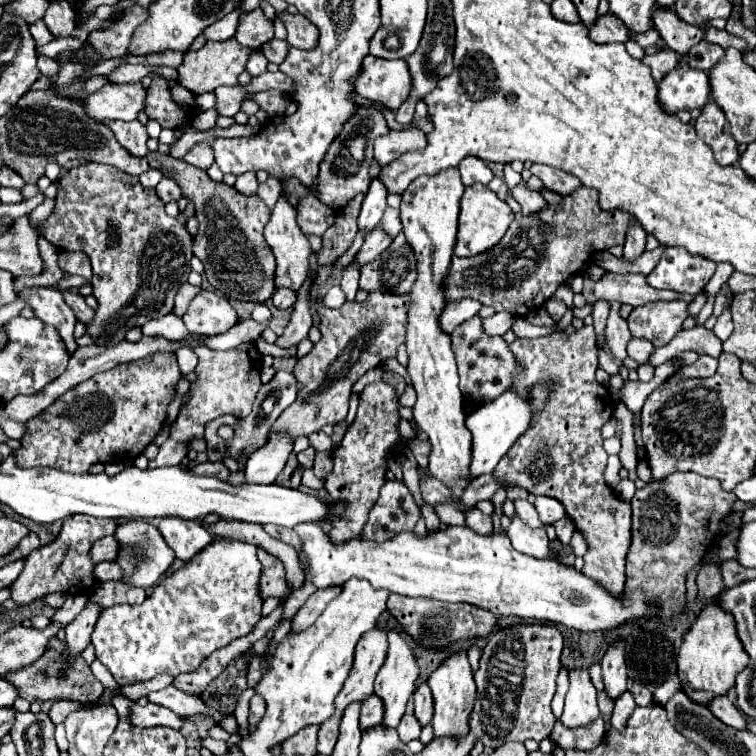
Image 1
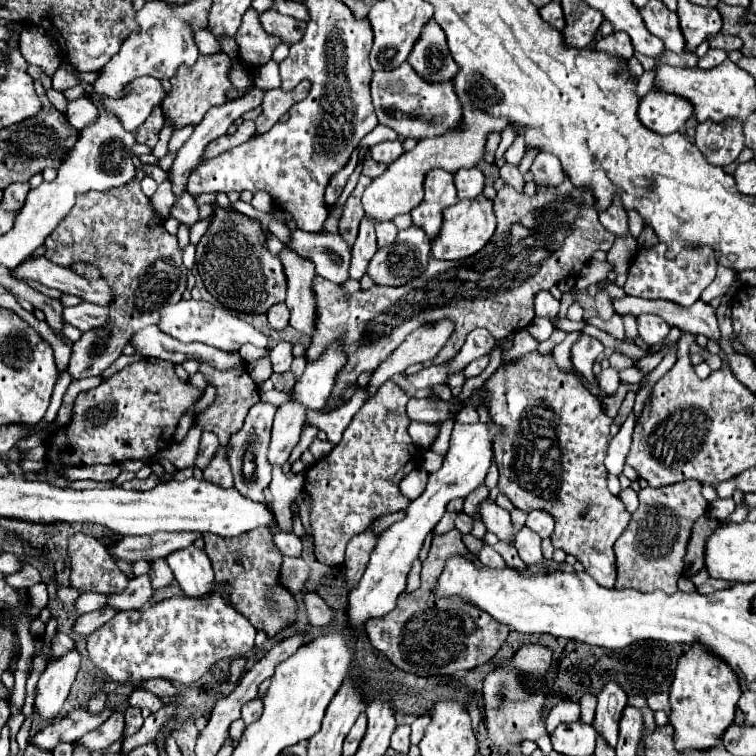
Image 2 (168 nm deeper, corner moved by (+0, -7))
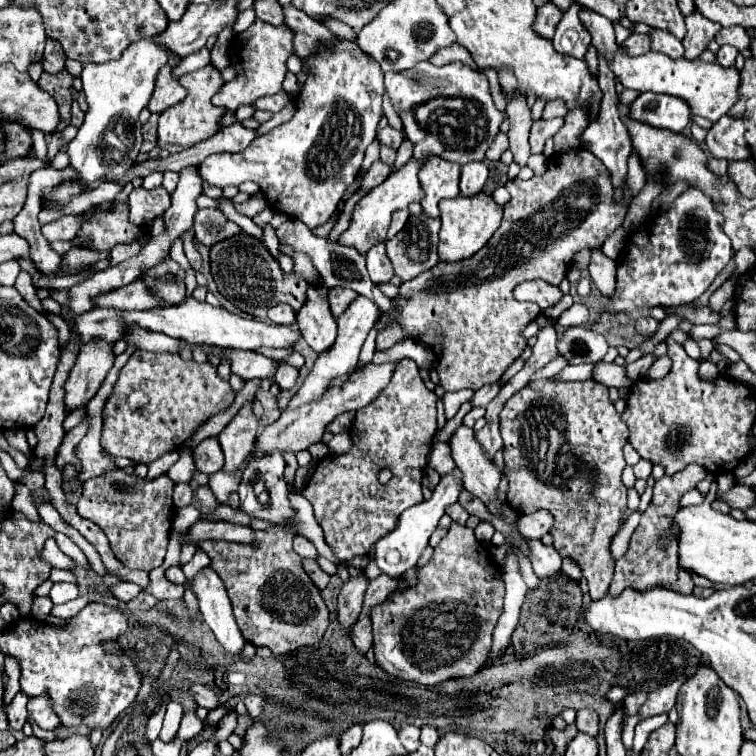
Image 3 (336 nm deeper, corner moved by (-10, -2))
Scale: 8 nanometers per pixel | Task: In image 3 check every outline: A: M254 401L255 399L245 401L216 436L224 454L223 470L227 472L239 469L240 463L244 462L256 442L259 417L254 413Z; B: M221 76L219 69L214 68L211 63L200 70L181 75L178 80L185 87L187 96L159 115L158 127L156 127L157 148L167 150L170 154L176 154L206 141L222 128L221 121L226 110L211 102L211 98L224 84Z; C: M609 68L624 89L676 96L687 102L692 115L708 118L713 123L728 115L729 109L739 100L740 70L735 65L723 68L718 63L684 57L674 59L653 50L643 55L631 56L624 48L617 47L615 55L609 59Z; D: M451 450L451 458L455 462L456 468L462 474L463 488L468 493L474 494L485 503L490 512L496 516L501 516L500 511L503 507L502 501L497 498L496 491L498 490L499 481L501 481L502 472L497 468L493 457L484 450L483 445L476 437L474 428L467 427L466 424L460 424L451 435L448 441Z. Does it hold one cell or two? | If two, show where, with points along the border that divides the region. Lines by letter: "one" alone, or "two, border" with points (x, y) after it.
A: one
B: one
C: one
D: one

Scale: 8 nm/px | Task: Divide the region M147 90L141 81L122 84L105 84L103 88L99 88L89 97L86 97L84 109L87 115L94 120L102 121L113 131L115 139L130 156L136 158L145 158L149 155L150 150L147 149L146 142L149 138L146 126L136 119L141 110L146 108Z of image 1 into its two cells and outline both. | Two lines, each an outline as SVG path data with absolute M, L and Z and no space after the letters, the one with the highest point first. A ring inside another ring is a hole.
M141 81L122 84L105 84L89 97L84 109L97 121L132 121L146 108L147 90Z
M138 119L132 121L104 121L106 126L113 131L115 139L130 156L145 158L149 155L146 142L149 138L146 126L143 126Z

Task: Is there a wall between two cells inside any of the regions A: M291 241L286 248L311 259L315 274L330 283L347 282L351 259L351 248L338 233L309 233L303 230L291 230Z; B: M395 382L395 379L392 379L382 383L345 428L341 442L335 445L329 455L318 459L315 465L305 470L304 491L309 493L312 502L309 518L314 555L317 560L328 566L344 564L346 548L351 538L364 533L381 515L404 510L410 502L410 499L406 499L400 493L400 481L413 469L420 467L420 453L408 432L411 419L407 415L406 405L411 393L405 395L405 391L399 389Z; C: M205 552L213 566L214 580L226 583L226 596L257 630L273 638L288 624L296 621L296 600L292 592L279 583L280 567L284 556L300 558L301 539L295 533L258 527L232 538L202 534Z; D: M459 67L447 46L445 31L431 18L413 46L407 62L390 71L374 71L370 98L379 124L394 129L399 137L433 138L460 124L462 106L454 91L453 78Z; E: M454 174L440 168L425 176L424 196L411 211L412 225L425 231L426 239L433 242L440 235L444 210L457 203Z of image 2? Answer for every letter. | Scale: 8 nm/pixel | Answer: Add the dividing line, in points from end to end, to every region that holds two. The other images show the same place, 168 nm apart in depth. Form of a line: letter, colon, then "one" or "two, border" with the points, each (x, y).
A: one
B: one
C: two, border (273, 531), (272, 541), (284, 555)
D: two, border (408, 62), (422, 78), (429, 82), (451, 81)
E: one

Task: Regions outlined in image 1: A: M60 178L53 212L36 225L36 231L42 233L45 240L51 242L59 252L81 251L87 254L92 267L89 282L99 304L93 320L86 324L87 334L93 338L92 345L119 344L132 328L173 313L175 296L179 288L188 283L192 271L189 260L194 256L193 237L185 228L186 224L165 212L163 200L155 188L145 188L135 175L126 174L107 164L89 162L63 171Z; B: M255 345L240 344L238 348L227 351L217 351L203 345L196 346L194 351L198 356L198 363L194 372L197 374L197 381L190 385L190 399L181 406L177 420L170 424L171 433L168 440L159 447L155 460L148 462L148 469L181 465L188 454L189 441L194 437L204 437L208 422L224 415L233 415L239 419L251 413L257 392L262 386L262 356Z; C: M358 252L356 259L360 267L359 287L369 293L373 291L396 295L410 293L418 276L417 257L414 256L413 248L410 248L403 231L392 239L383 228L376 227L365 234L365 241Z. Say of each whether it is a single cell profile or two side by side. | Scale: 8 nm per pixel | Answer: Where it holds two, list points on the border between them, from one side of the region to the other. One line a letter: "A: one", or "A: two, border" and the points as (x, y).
A: one
B: one
C: two, border (392, 239), (382, 252), (360, 267)

